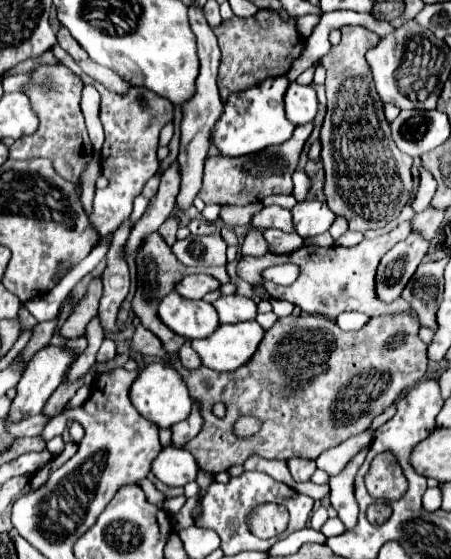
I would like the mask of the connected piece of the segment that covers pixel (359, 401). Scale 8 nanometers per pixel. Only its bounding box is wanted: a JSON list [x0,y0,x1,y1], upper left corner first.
[130,312,426,476]

